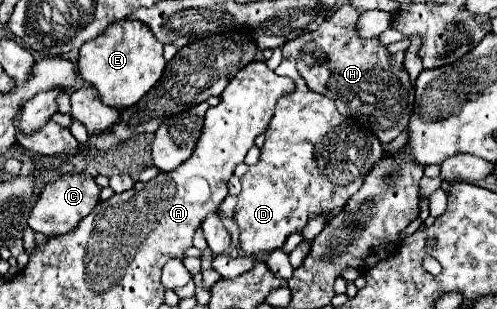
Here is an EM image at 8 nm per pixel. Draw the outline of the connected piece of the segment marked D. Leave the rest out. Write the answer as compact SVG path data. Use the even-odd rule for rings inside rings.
M283 59L275 71L293 77L297 89L279 99L275 117L265 131L261 157L241 177L243 189L237 197L237 223L241 231L239 243L247 255L271 253L291 233L303 231L309 219L335 215L359 191L367 171L383 159L383 145L377 135L369 133L355 119L351 121L341 115L333 99L311 91L303 83L295 59Z

